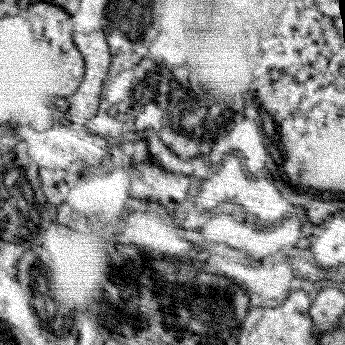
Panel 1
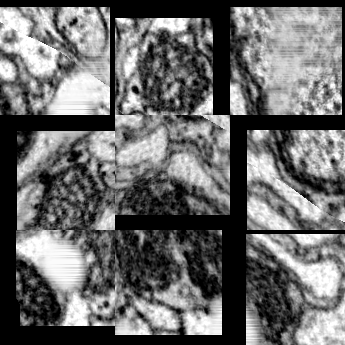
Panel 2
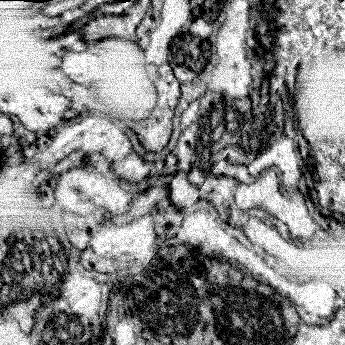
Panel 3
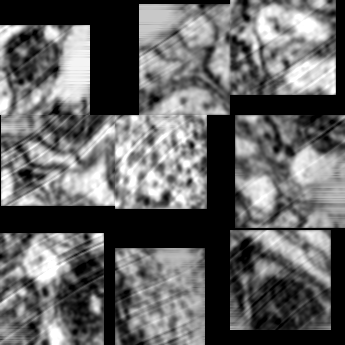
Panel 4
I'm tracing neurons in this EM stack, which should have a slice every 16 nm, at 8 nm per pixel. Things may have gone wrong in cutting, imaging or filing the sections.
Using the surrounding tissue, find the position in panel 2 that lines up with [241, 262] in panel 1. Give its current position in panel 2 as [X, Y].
[287, 246]

